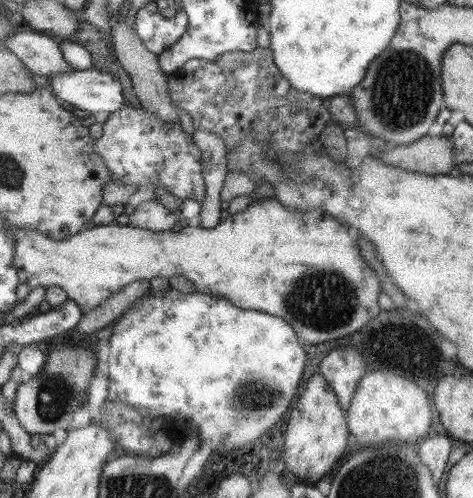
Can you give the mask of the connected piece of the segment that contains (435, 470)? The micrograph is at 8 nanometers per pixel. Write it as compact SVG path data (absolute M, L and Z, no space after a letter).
M433 436L433 438L425 438L419 442L419 460L423 460L425 468L431 472L431 478L437 482L443 472L445 472L445 464L447 464L447 456L451 450L451 440L445 436Z

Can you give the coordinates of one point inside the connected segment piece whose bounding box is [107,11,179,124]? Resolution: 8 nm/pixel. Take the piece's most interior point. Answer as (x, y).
(149, 82)

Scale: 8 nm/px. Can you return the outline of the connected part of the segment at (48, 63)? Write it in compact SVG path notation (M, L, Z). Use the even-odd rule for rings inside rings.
M19 30L11 40L7 40L7 48L15 52L14 55L33 75L53 76L72 70L63 59L58 42L40 32Z

